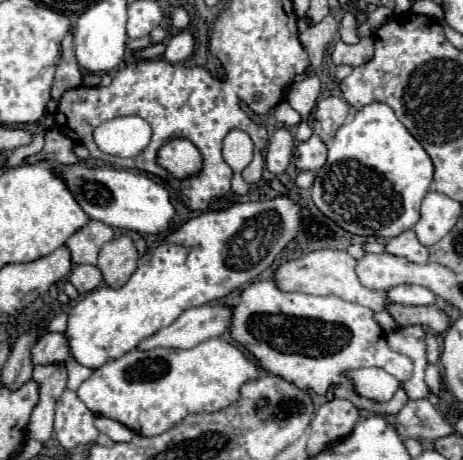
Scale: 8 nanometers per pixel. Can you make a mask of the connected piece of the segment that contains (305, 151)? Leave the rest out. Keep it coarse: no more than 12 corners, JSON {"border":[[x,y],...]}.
{"border":[[314,133],[298,143],[294,161],[300,171],[318,171],[328,147]]}

